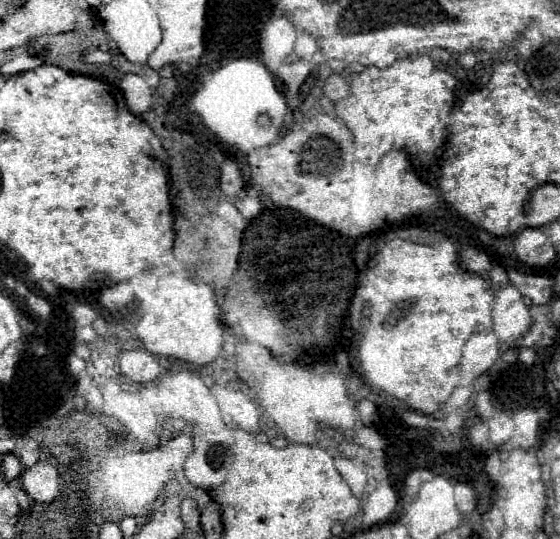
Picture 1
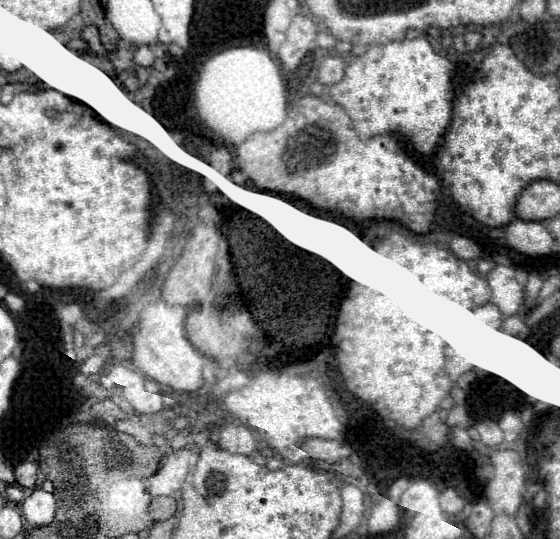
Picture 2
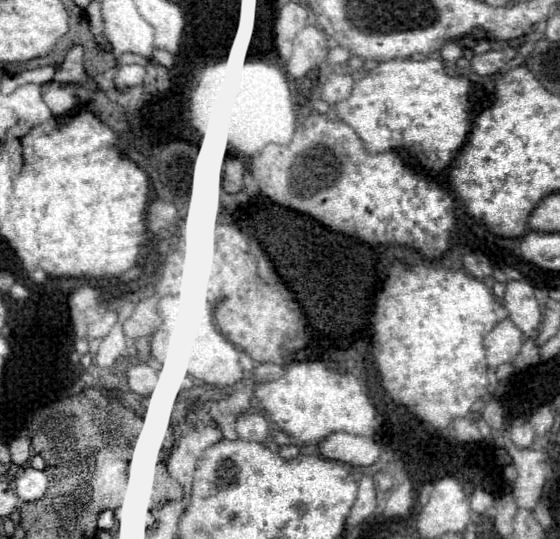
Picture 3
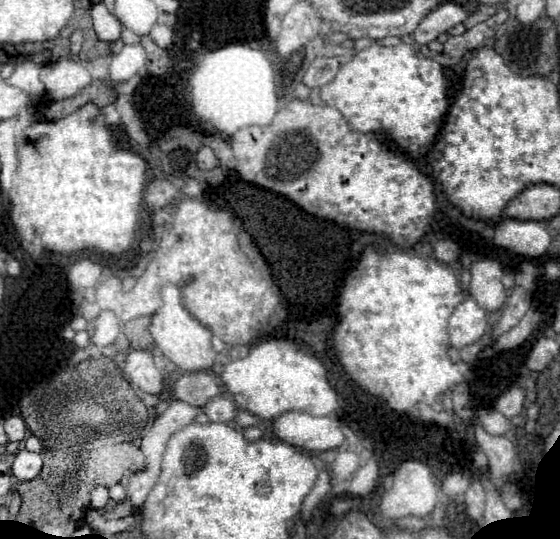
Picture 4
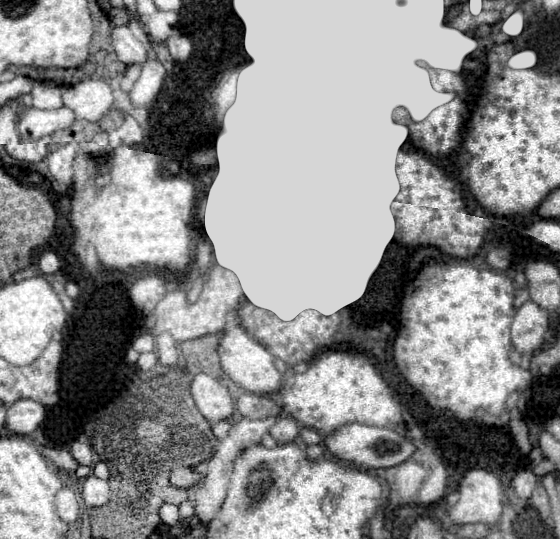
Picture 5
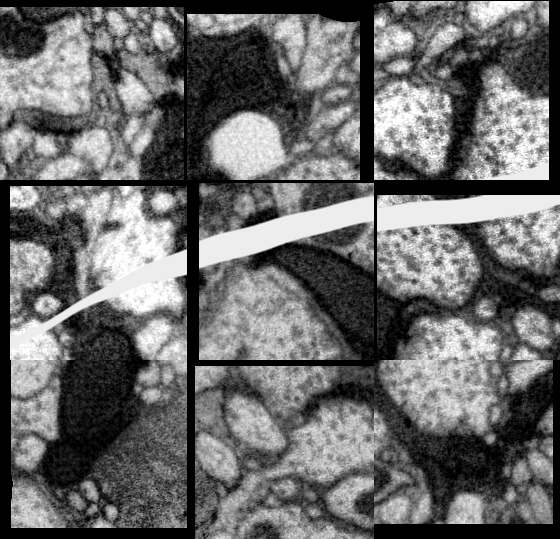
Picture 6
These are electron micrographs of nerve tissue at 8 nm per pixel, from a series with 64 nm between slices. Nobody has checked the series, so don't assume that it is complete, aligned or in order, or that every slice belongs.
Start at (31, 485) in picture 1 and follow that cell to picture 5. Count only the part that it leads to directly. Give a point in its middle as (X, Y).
(96, 492)

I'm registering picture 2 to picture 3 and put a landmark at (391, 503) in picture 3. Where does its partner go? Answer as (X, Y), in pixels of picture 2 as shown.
(375, 516)

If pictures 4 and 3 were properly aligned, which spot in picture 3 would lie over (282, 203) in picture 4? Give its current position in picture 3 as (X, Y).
(306, 222)

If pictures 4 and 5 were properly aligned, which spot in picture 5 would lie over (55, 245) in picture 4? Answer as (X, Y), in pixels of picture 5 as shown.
(113, 269)

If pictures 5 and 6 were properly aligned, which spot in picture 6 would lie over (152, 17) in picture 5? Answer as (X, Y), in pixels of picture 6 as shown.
(152, 57)

